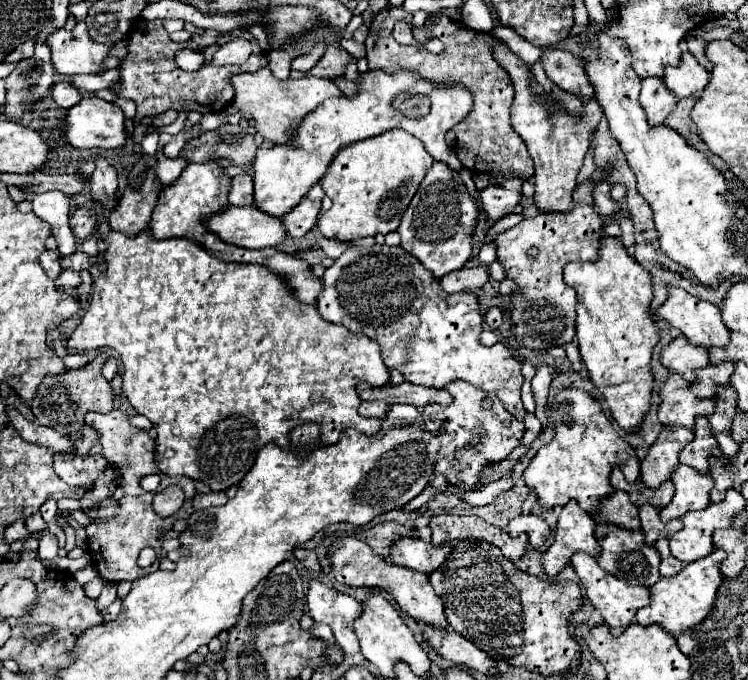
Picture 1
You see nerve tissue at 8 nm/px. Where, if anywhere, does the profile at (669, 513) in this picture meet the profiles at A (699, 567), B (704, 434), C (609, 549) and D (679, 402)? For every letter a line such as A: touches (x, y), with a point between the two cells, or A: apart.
A: apart
B: touches (693, 468)
C: apart
D: apart

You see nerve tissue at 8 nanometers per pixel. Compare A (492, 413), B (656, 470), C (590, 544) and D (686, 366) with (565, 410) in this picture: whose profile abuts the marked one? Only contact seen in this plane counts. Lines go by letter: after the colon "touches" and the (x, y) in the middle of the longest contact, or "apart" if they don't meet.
A: apart
B: touches (639, 470)
C: touches (579, 505)
D: apart

